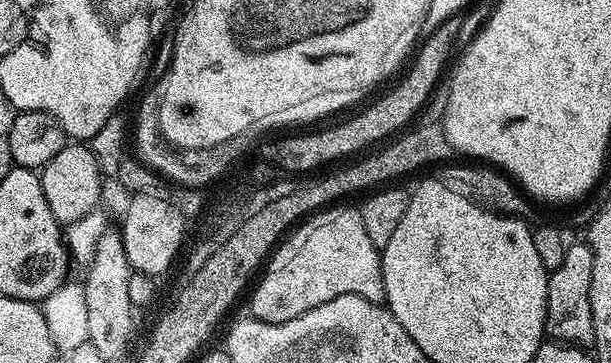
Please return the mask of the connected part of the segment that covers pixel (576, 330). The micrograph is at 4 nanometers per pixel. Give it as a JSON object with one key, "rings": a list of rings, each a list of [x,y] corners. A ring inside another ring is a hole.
{"rings":[[[567,244],[564,263],[560,267],[549,270],[546,282],[546,333],[553,340],[564,345],[590,347],[594,344],[594,324],[592,323],[592,263],[594,255],[589,244]]]}

